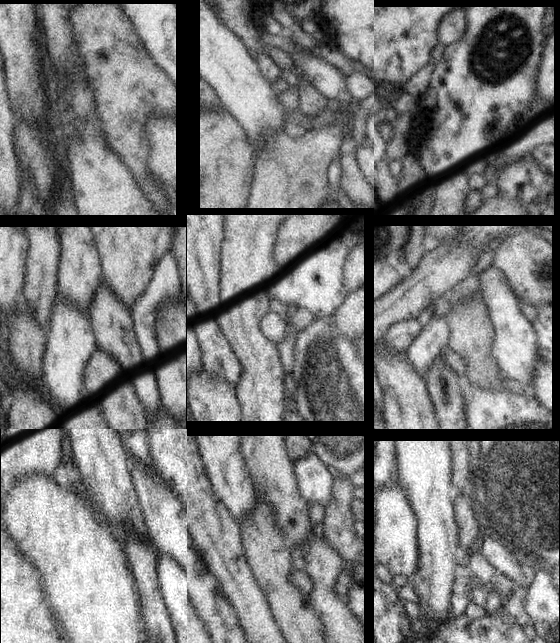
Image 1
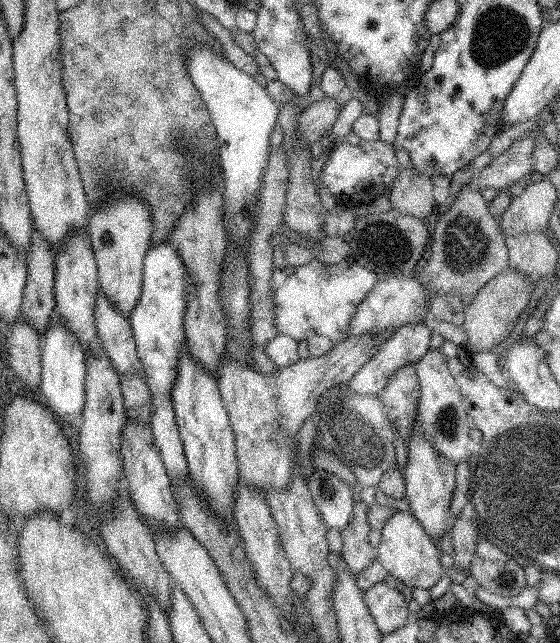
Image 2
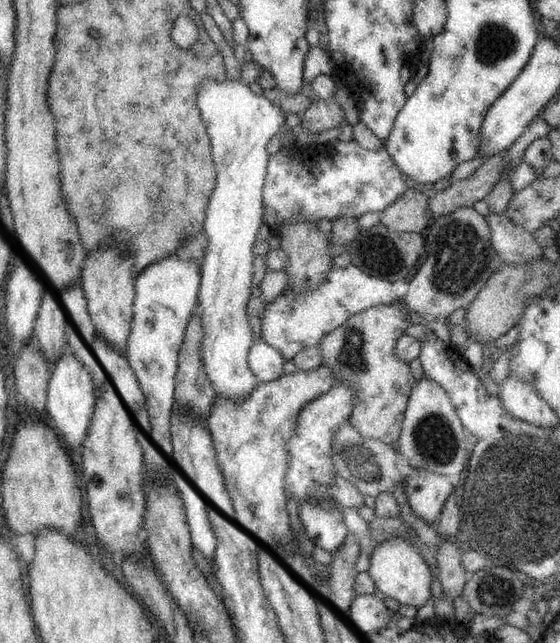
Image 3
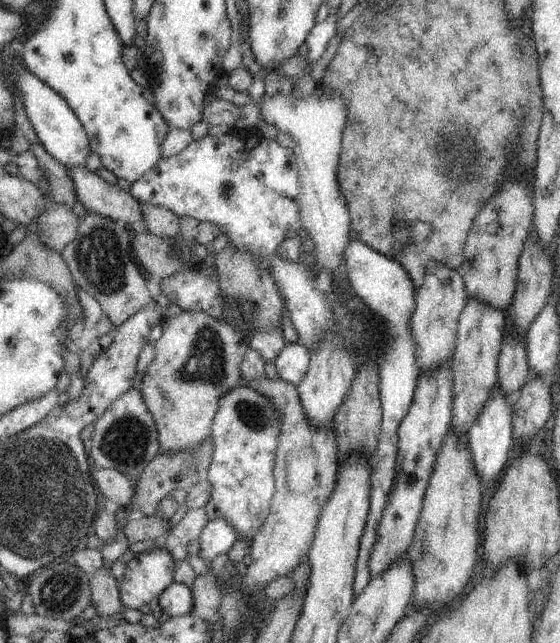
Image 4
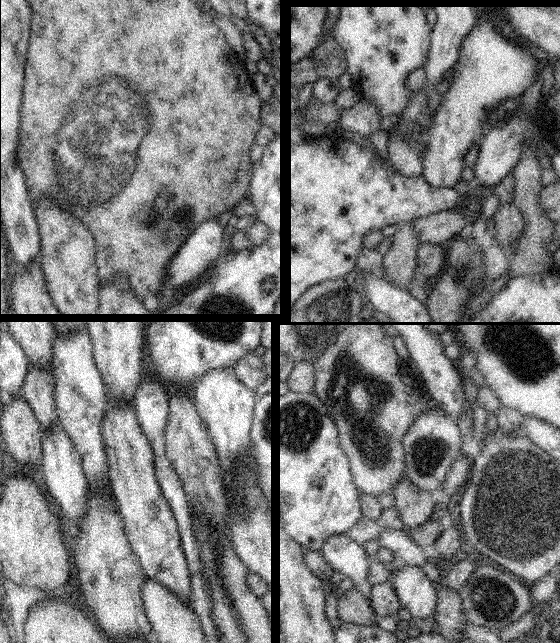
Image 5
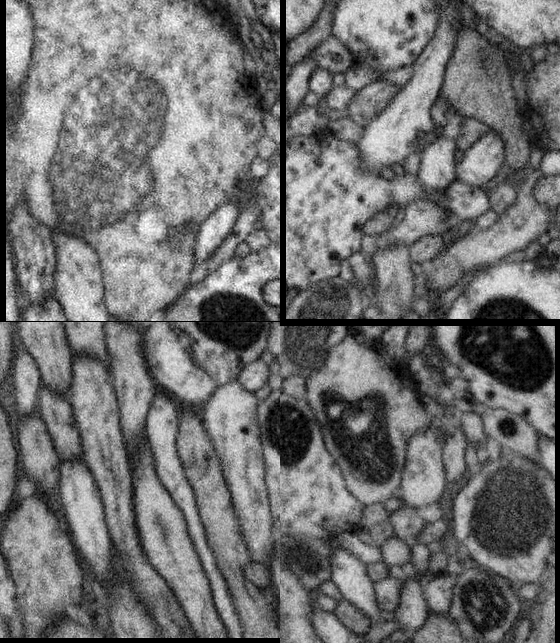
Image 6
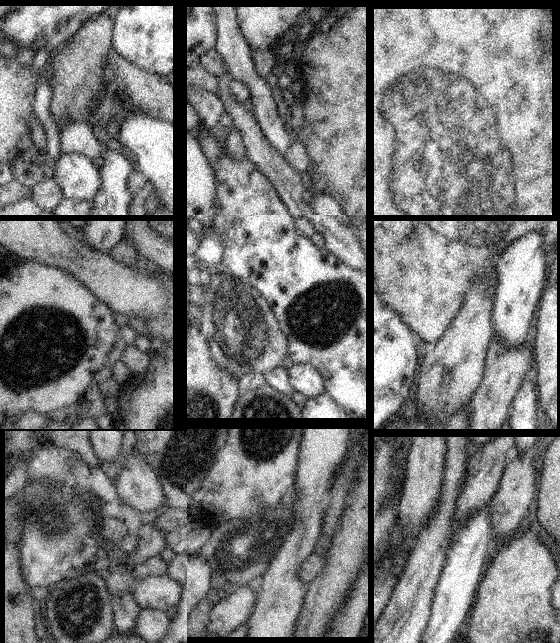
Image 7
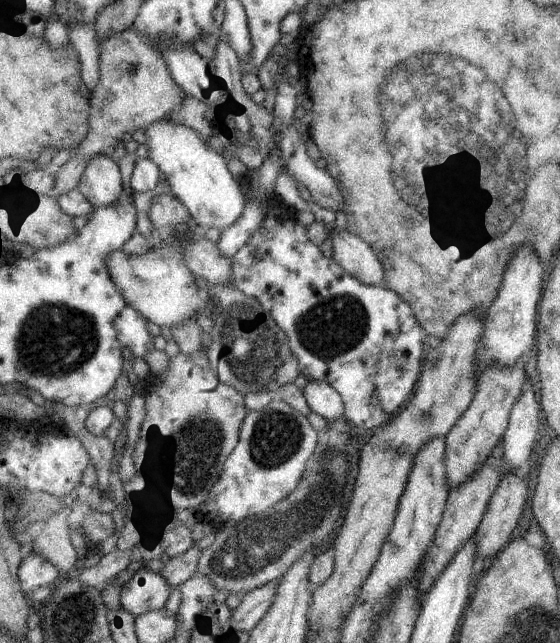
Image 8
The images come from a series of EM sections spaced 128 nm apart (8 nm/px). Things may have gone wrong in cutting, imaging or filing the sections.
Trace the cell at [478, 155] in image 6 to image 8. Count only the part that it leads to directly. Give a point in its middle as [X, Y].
[100, 184]

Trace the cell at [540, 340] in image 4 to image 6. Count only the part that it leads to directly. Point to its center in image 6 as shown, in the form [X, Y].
[28, 382]

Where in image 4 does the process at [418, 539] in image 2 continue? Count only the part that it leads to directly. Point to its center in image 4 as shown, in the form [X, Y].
[147, 576]

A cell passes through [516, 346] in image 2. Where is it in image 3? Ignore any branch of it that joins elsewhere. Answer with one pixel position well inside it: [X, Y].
[522, 401]

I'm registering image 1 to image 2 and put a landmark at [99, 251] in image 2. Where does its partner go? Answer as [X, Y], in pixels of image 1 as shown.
[105, 274]

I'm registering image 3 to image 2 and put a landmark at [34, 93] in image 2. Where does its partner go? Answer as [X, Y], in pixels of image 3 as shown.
[28, 99]

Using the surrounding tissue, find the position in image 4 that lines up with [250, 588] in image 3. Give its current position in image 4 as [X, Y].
[317, 595]

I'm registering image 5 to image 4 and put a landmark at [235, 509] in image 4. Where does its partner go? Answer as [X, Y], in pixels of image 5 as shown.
[324, 512]

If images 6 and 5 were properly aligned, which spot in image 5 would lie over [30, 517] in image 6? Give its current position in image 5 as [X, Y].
[20, 521]

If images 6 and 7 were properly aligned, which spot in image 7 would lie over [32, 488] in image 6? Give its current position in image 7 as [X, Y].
[527, 501]

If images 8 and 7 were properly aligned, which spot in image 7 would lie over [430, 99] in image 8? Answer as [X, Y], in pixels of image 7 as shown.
[421, 108]

